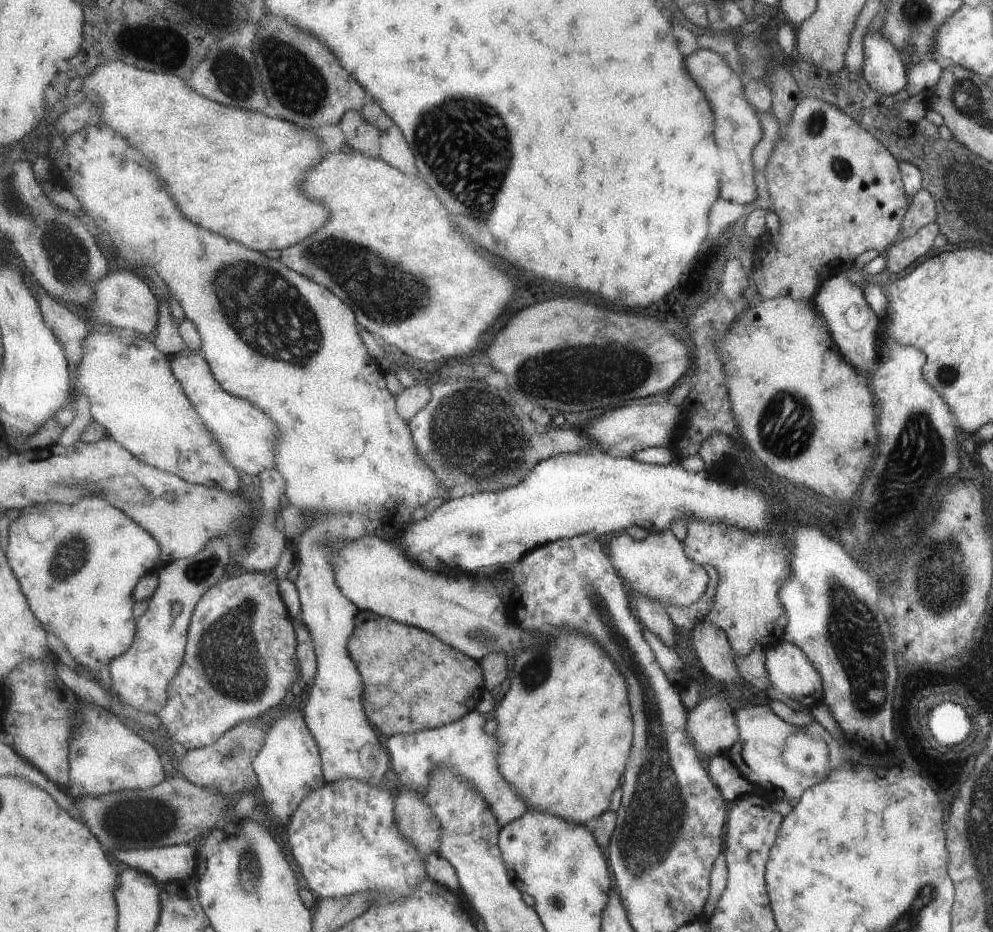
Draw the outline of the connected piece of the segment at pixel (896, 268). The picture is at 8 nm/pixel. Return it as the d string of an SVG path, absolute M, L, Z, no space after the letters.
M935 222L920 228L910 237L903 235L884 252L888 270L892 274L900 274L908 266L912 266L918 258L930 252L939 233L939 225Z

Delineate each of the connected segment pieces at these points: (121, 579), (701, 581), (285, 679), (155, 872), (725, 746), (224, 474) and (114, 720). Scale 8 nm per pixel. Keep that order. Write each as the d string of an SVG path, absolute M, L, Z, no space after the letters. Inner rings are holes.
M89 495L74 505L41 503L22 510L21 516L10 526L7 551L10 565L33 612L46 629L54 630L54 634L64 642L71 656L85 668L89 677L96 678L104 664L111 665L117 657L130 651L137 638L134 618L137 587L149 573L159 572L163 568L163 549L154 534L103 497ZM32 516L52 518L56 526L54 538L48 542L38 542L32 538L28 532L28 520Z
M672 530L649 532L644 540L636 540L628 532L620 532L610 544L614 567L629 588L662 600L666 606L686 606L698 602L707 590L709 577L685 550L685 542Z
M256 571L242 574L241 577L226 577L218 586L210 590L202 598L194 614L185 660L177 678L174 678L172 685L169 687L169 704L160 713L156 714L162 720L168 735L184 745L187 751L207 748L217 744L223 737L226 737L226 734L234 731L234 728L237 728L240 724L258 719L263 714L266 714L270 708L276 708L276 706L282 704L288 698L288 691L292 690L297 682L302 681L298 655L298 624L289 612L289 608L286 607L285 600L282 599L279 577L276 572L262 573L261 571Z
M197 844L171 845L130 852L114 851L113 854L119 862L124 860L134 869L152 875L160 885L197 878Z
M726 691L710 696L689 712L689 736L695 741L702 762L710 756L724 754L740 737L734 707L726 698Z
M118 328L112 329L111 332L92 331L83 343L83 350L85 354L79 365L80 374L78 375L77 390L89 397L92 405L91 414L93 419L106 428L110 438L118 442L122 447L125 447L131 454L136 455L137 458L144 459L145 462L152 464L154 467L158 466L158 468L176 472L178 476L186 478L187 482L218 488L225 492L230 492L230 494L240 494L243 483L237 472L237 468L229 462L229 459L225 458L225 451L221 450L217 439L213 438L213 431L210 431L209 427L205 426L205 420L201 418L201 415L197 412L197 408L194 407L194 404L189 400L189 396L186 395L184 386L178 381L177 376L174 375L171 358L158 348L153 337L138 336L138 332Z
M96 704L75 711L79 722L72 744L72 781L66 790L76 796L108 795L124 789L150 789L164 783L166 770L160 752L136 730L124 724L120 716Z

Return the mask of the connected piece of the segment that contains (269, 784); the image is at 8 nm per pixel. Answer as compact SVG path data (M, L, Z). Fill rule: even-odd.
M302 712L284 714L284 716L274 720L268 730L265 748L261 754L258 754L253 766L261 780L263 802L270 806L278 820L278 824L285 826L284 830L287 832L287 828L293 822L294 814L301 808L302 802L314 790L324 787L328 780L325 778L325 771L323 770L321 747L310 729L305 714L302 714Z

